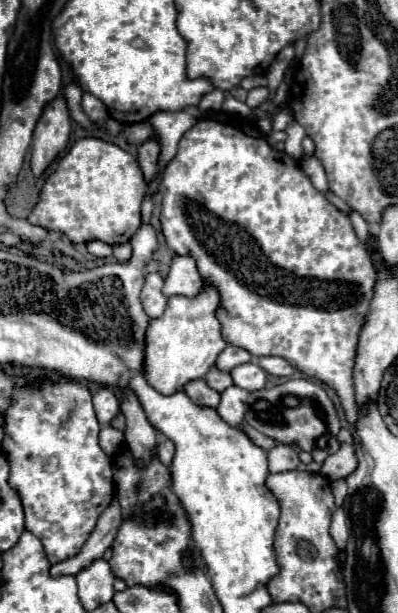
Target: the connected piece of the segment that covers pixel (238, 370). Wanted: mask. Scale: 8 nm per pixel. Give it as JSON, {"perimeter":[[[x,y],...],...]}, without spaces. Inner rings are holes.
{"perimeter":[[[245,363],[245,365],[237,365],[231,371],[231,377],[237,387],[247,389],[247,391],[259,391],[265,385],[267,373],[255,363]]]}

